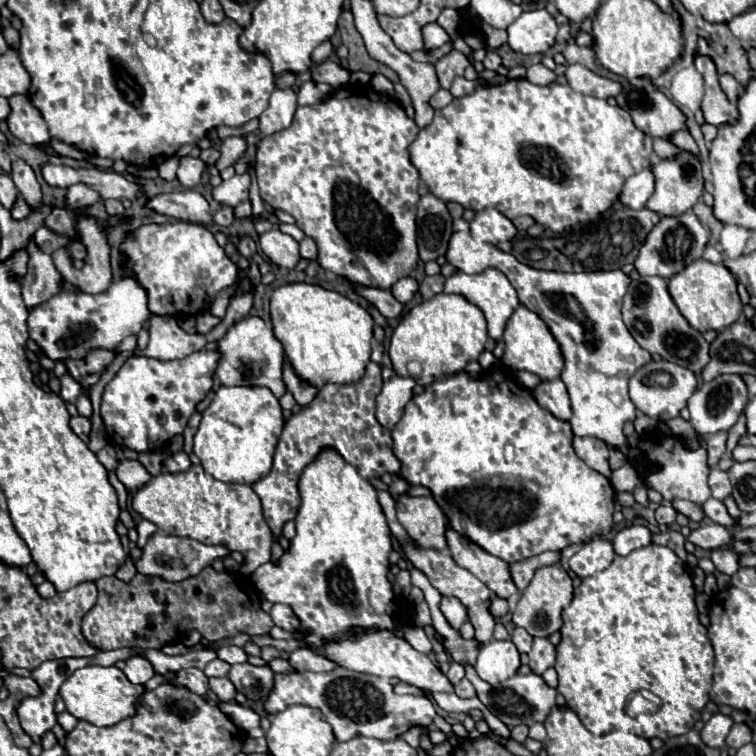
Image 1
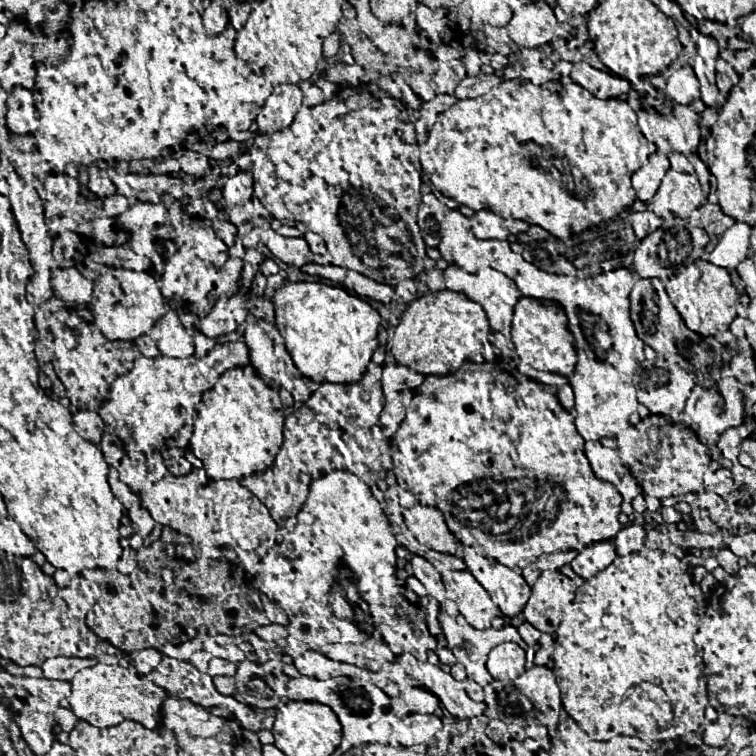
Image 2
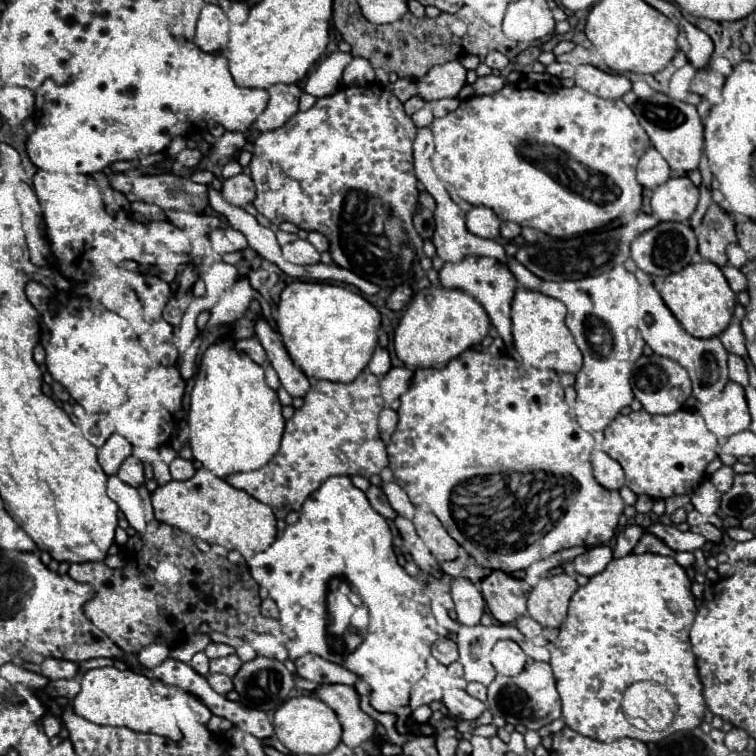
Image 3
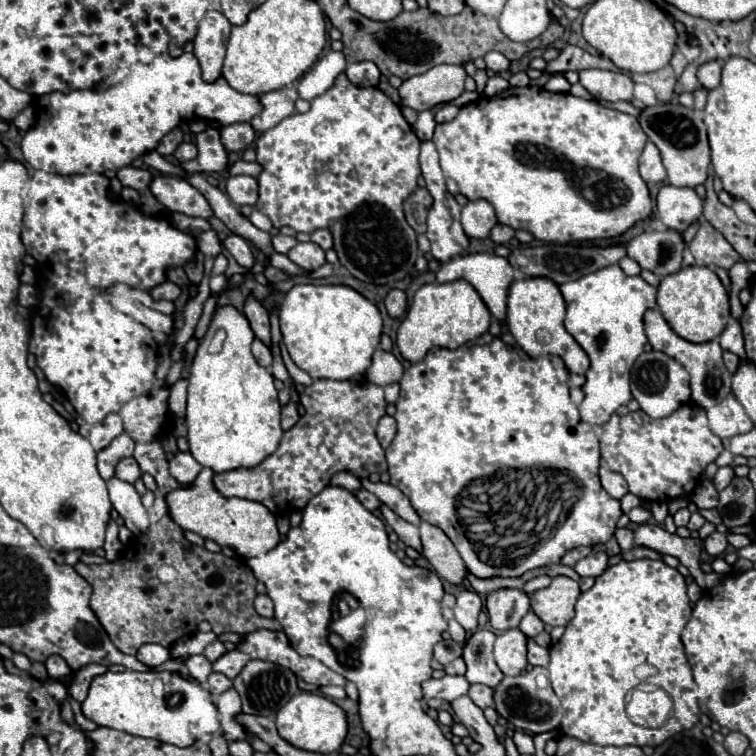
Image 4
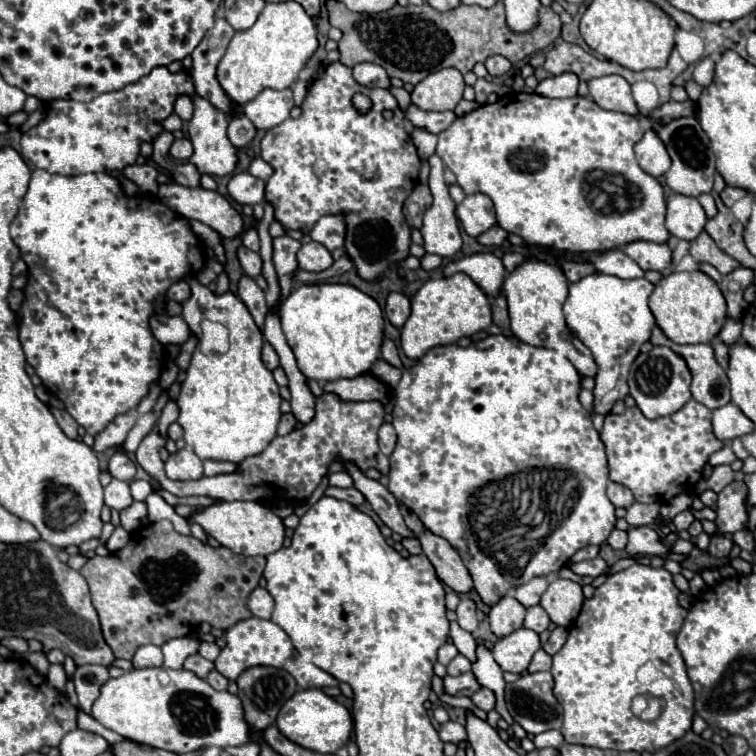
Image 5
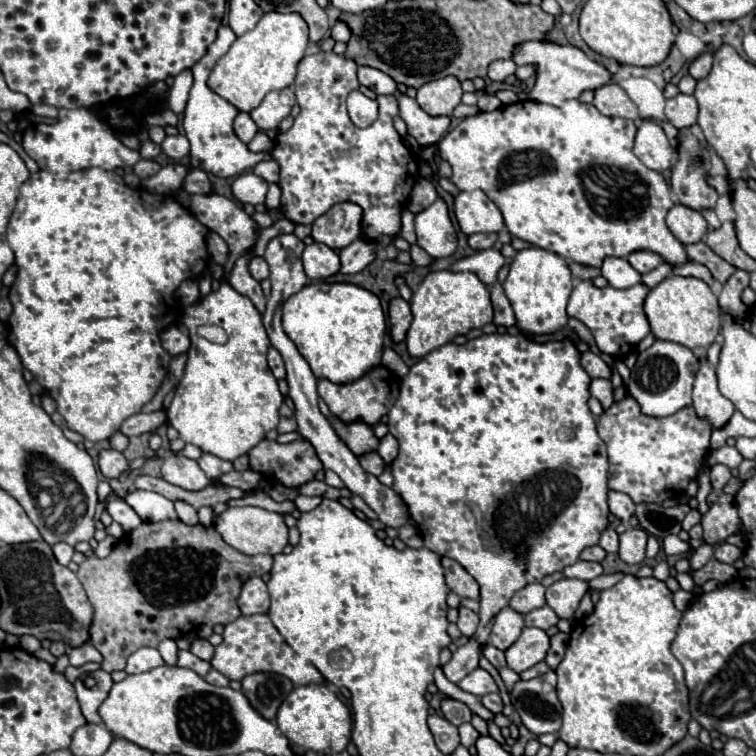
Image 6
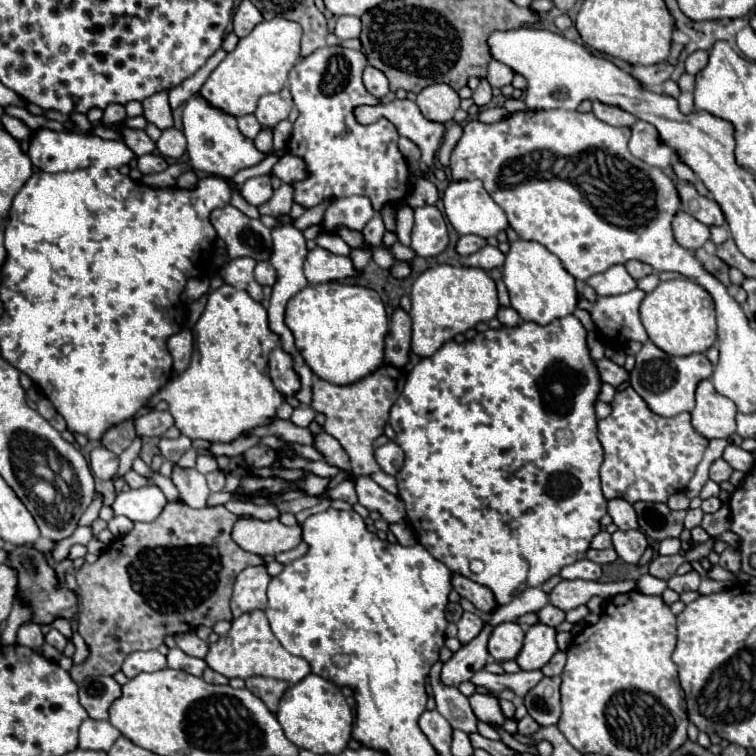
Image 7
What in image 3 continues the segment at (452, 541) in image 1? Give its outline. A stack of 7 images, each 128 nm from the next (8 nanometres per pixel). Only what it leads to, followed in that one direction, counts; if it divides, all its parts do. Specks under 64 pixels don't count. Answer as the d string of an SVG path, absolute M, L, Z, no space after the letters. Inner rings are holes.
M492 572L480 582L480 590L490 614L500 624L512 624L526 614L530 586L524 580L510 578L504 572Z

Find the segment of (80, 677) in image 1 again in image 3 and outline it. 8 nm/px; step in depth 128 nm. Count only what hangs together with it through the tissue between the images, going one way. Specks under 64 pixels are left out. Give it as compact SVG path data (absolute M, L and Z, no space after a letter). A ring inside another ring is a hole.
M114 666L96 668L86 672L80 684L82 684L82 690L72 702L74 712L94 724L124 726L134 732L146 732L146 734L150 732L150 734L158 734L178 742L182 740L182 732L176 720L180 712L190 710L190 716L198 716L202 724L208 724L208 720L212 718L212 712L190 692L164 684L162 680L152 680L132 670L118 670Z

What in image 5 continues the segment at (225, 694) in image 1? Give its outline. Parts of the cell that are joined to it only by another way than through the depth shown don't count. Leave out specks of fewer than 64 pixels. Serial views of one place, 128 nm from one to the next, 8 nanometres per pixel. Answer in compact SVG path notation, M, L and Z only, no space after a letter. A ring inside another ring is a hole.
M212 670L212 672L206 676L206 682L208 682L214 690L226 690L226 688L228 688L228 680L226 680L218 670Z

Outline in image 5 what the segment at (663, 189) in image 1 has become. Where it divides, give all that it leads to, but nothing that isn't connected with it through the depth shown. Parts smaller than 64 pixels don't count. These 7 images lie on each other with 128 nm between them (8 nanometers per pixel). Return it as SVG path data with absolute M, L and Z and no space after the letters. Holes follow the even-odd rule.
M672 194L666 204L668 204L666 228L672 236L690 242L704 230L708 218L696 198Z

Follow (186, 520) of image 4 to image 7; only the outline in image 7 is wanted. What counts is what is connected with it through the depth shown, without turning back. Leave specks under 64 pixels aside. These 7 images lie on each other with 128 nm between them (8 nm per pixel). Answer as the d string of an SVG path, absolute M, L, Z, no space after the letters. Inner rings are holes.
M198 456L198 460L196 460L196 470L198 470L200 474L208 474L208 472L218 470L216 458L214 458L214 456ZM238 520L234 524L232 538L246 552L254 552L258 556L276 556L296 548L302 542L302 526L284 526L280 520Z

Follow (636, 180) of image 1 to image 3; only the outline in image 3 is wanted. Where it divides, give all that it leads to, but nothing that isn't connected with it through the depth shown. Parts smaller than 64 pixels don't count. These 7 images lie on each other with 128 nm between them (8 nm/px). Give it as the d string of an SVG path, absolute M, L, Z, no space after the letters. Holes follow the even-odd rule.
M650 146L638 162L638 182L644 188L656 188L664 184L664 180L668 180L670 176L672 174L666 160L656 152L656 148Z

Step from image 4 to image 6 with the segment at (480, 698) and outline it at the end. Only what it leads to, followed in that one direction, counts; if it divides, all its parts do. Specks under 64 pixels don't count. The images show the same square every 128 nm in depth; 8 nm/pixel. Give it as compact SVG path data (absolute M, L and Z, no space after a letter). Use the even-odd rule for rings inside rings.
M486 694L486 696L482 698L482 704L484 704L490 712L494 712L494 714L500 714L502 708L504 708L500 694Z

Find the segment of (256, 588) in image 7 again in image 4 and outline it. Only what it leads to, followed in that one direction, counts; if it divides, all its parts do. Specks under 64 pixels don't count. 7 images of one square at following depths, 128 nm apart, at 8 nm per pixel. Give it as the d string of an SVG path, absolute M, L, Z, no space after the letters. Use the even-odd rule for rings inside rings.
M258 594L258 596L256 596L254 608L256 608L256 612L258 612L260 616L264 616L264 618L272 618L272 616L274 616L274 604L272 604L270 596L266 596L266 594Z

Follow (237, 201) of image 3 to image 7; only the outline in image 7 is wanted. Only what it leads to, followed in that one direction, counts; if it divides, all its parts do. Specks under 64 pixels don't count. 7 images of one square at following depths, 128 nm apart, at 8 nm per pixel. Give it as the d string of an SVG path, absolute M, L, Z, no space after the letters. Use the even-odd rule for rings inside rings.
M256 176L256 178L246 180L240 194L254 206L266 204L274 194L274 188L270 186L270 176Z

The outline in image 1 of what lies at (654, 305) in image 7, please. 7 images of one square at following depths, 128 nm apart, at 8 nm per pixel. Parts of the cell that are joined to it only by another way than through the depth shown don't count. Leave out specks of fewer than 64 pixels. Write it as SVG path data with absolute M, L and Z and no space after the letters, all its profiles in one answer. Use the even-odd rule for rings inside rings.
M694 260L682 272L668 280L668 292L678 306L680 314L688 320L688 324L698 332L708 330L724 330L734 324L742 312L742 302L736 292L736 280L726 266L712 264L708 260Z

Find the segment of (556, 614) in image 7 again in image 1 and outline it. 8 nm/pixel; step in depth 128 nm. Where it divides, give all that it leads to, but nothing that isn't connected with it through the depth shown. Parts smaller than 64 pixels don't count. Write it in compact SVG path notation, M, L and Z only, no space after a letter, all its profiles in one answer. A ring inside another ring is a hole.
M516 628L516 630L512 632L512 642L516 644L516 648L518 648L520 652L530 652L532 640L534 640L534 638L532 638L524 628Z

